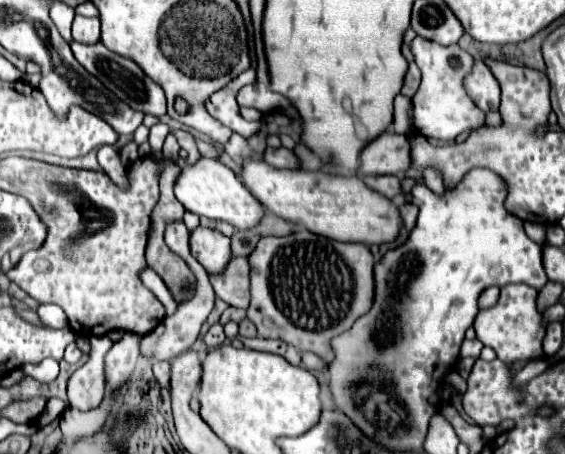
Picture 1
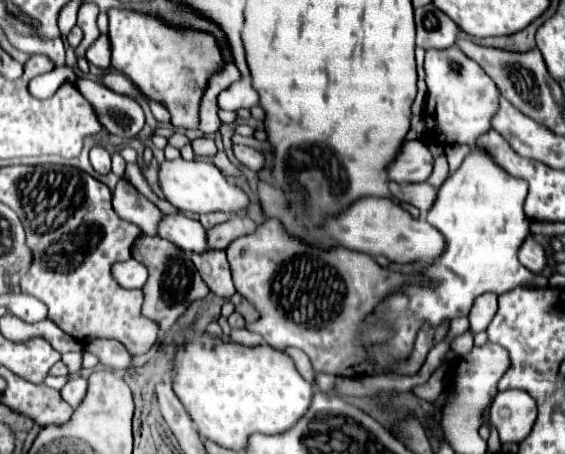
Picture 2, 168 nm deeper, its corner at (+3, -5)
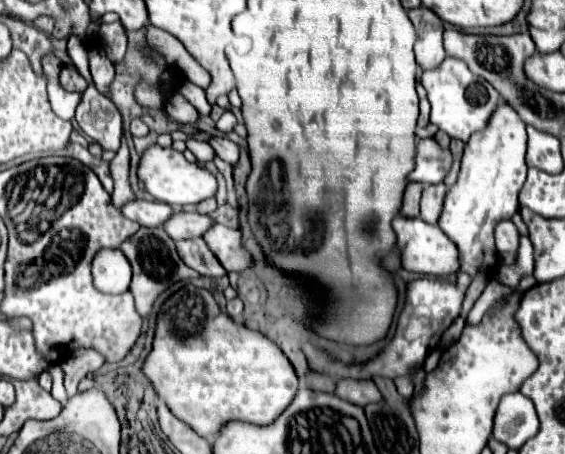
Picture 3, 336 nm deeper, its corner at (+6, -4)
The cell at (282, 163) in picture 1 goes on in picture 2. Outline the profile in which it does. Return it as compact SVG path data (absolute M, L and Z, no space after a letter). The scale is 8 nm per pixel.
M235 144L233 146L233 154L235 154L235 158L243 164L243 166L247 166L247 168L251 168L251 170L259 170L259 168L263 168L263 164L265 164L265 158L263 158L263 154L259 152L259 150L255 150L255 148L249 148L249 146L239 146L239 144Z

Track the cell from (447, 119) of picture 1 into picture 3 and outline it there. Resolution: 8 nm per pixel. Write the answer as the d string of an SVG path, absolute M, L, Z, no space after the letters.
M446 57L434 69L426 69L422 75L422 85L432 105L430 123L448 133L452 139L460 139L464 143L470 139L472 133L484 131L488 127L488 121L500 103L498 91L494 91L494 87L490 87L486 79L474 75L464 61L454 57Z

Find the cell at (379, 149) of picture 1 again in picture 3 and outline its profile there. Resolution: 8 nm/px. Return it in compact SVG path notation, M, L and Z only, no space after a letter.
M420 139L416 145L416 167L408 175L408 181L418 181L422 185L442 183L450 165L450 149L440 149L440 145L434 139Z

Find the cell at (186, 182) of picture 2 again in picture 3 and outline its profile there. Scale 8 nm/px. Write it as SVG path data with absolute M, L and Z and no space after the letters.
M158 145L148 147L142 155L142 159L140 159L138 177L144 181L146 191L154 199L158 199L162 203L168 203L168 205L188 205L188 203L196 205L204 199L216 197L216 191L218 191L216 177L204 165L186 161L184 155L174 151L172 147L168 147L168 149L162 149Z

